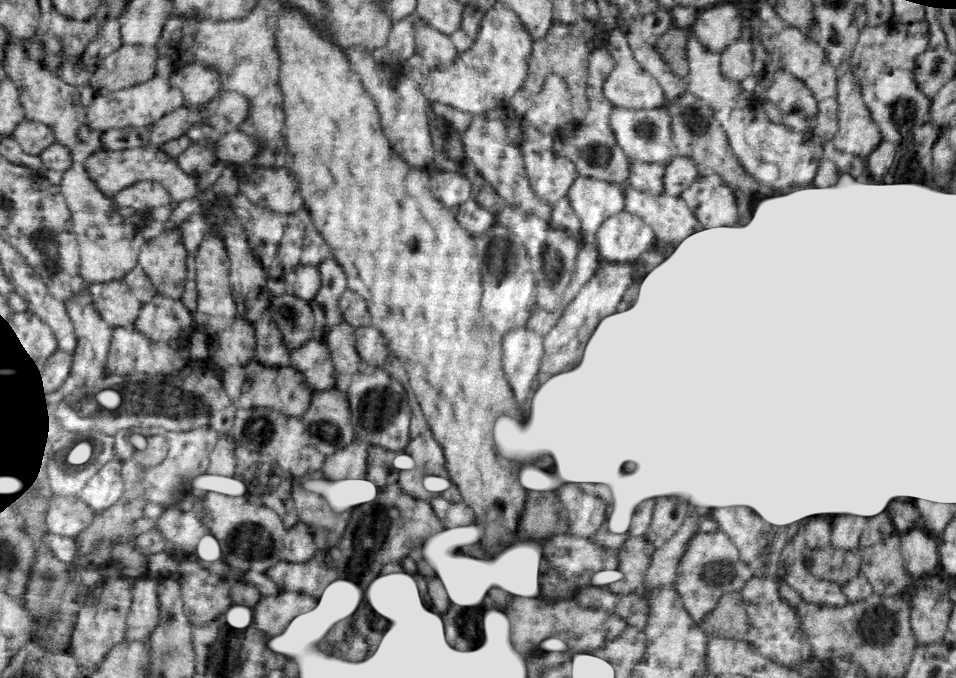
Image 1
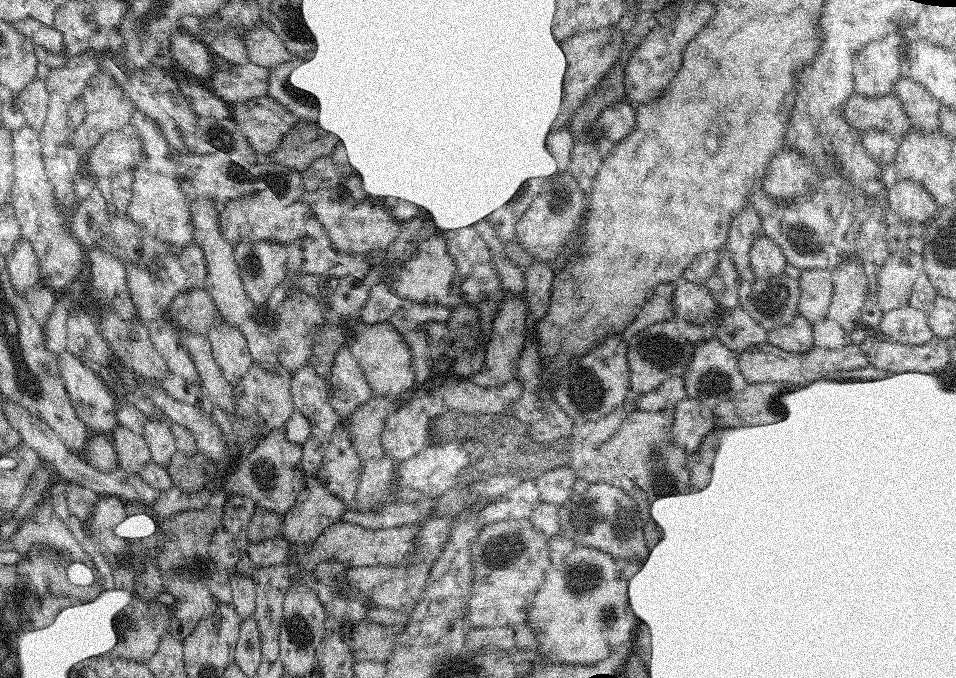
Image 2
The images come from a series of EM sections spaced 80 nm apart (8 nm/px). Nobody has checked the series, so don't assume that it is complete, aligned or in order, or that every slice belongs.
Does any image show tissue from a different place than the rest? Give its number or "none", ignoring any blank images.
none

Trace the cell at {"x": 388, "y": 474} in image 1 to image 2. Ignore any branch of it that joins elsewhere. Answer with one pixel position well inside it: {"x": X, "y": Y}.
{"x": 670, "y": 391}

